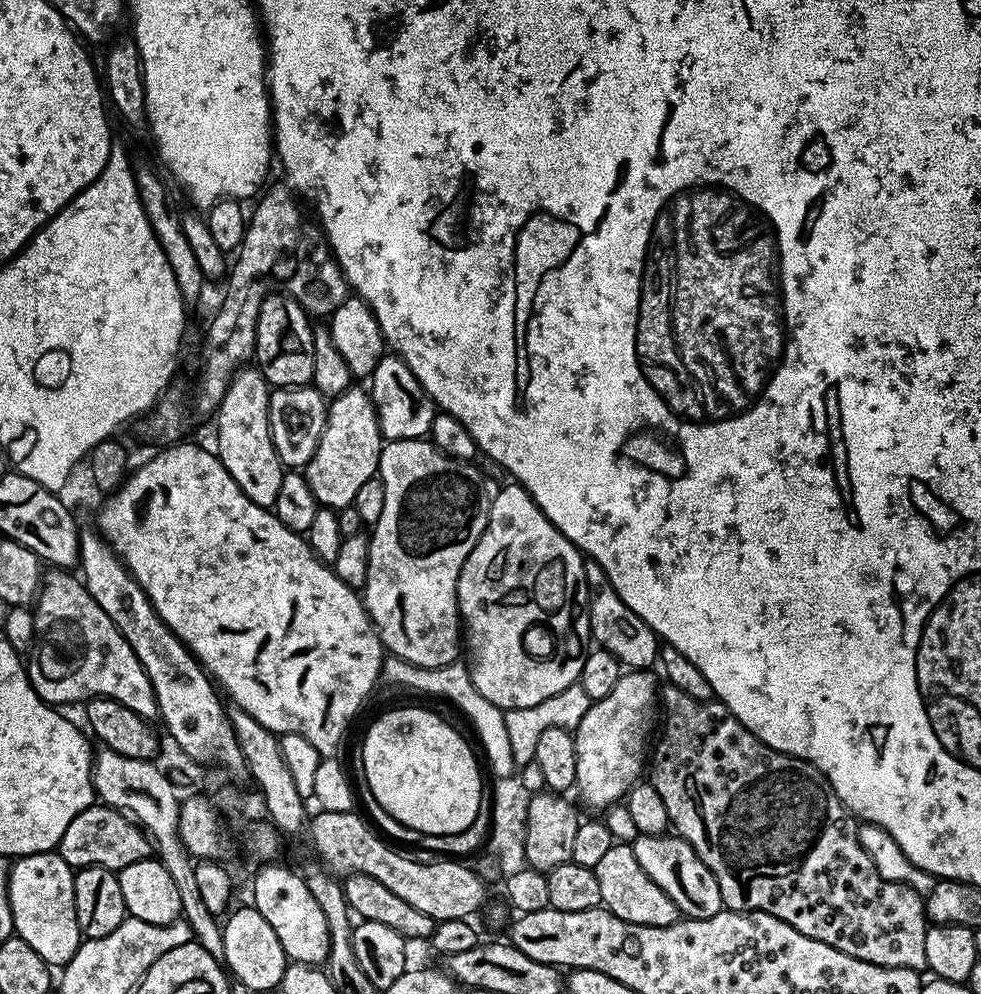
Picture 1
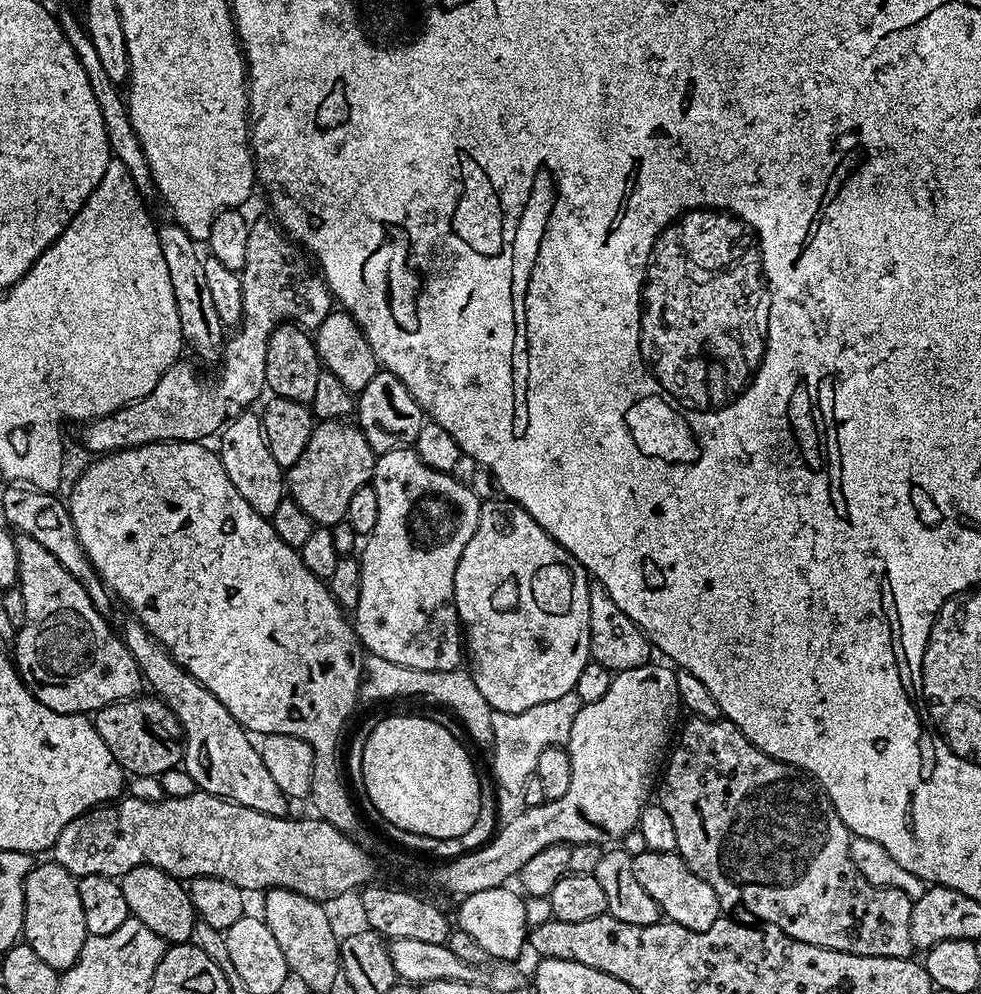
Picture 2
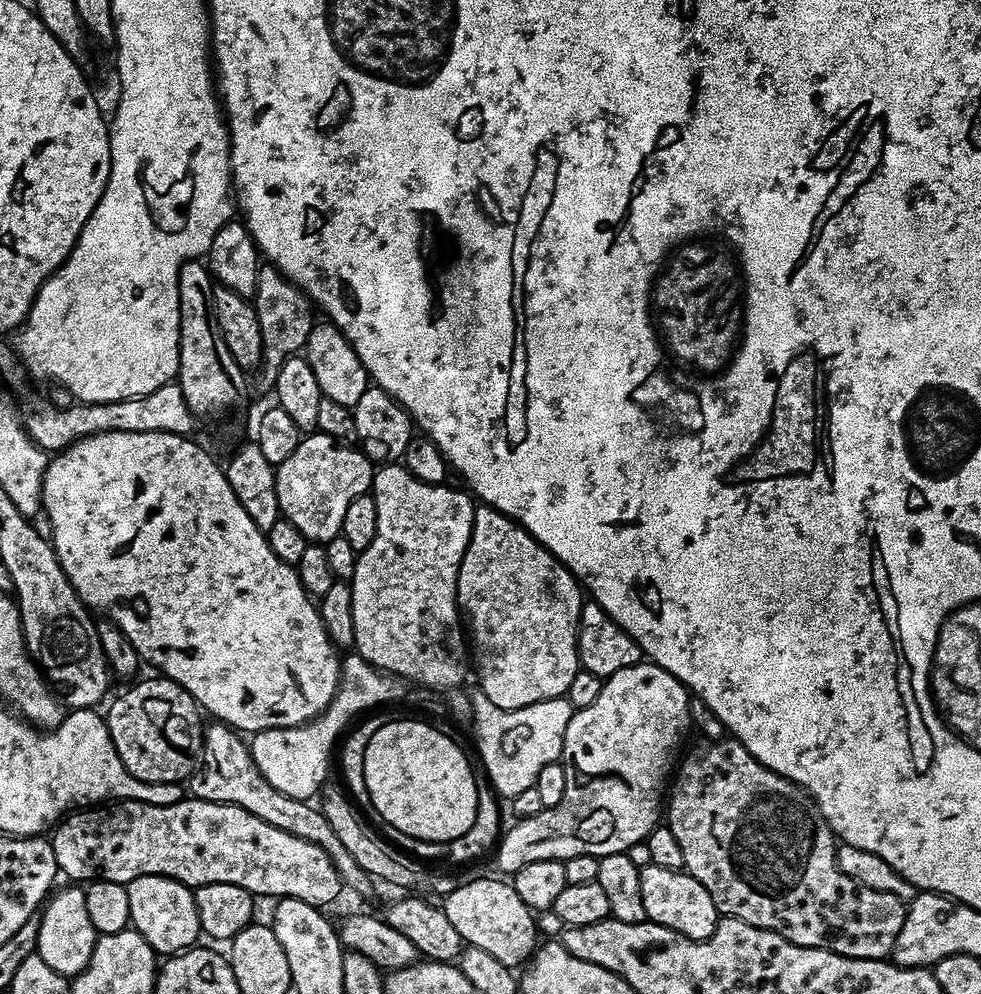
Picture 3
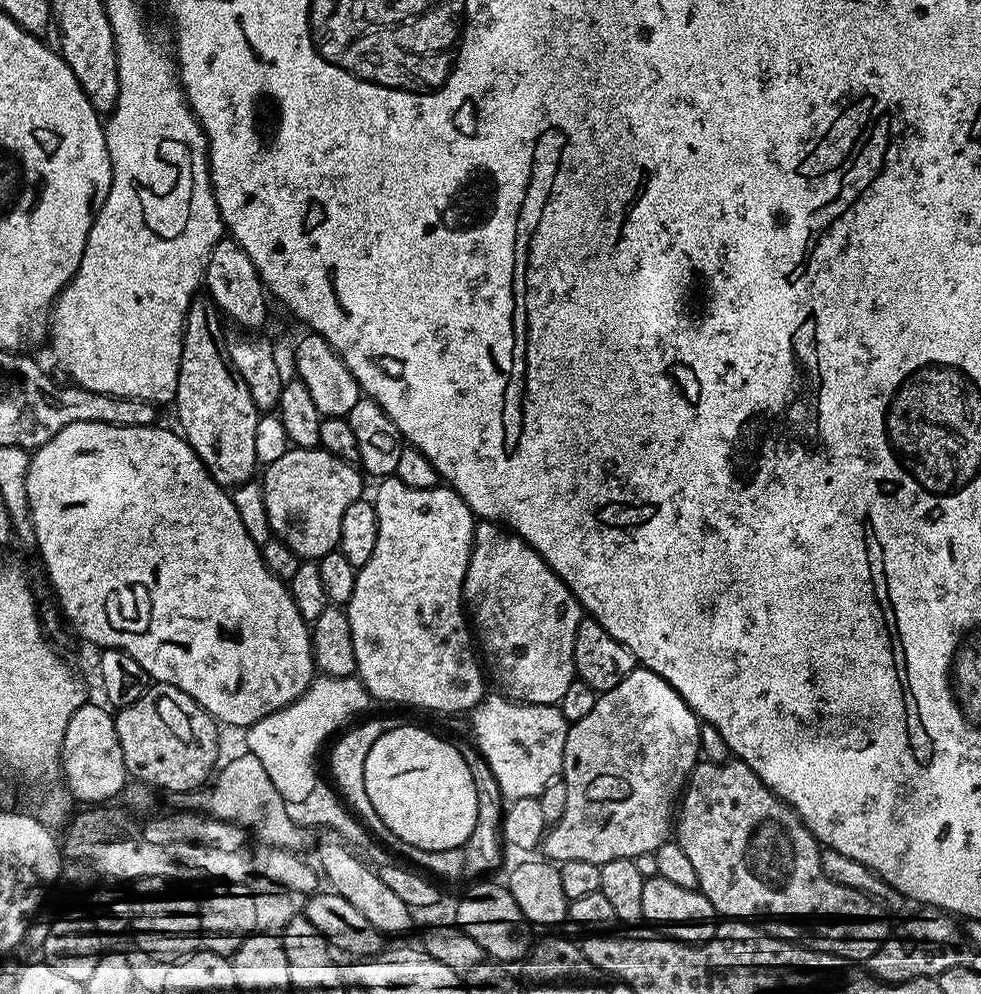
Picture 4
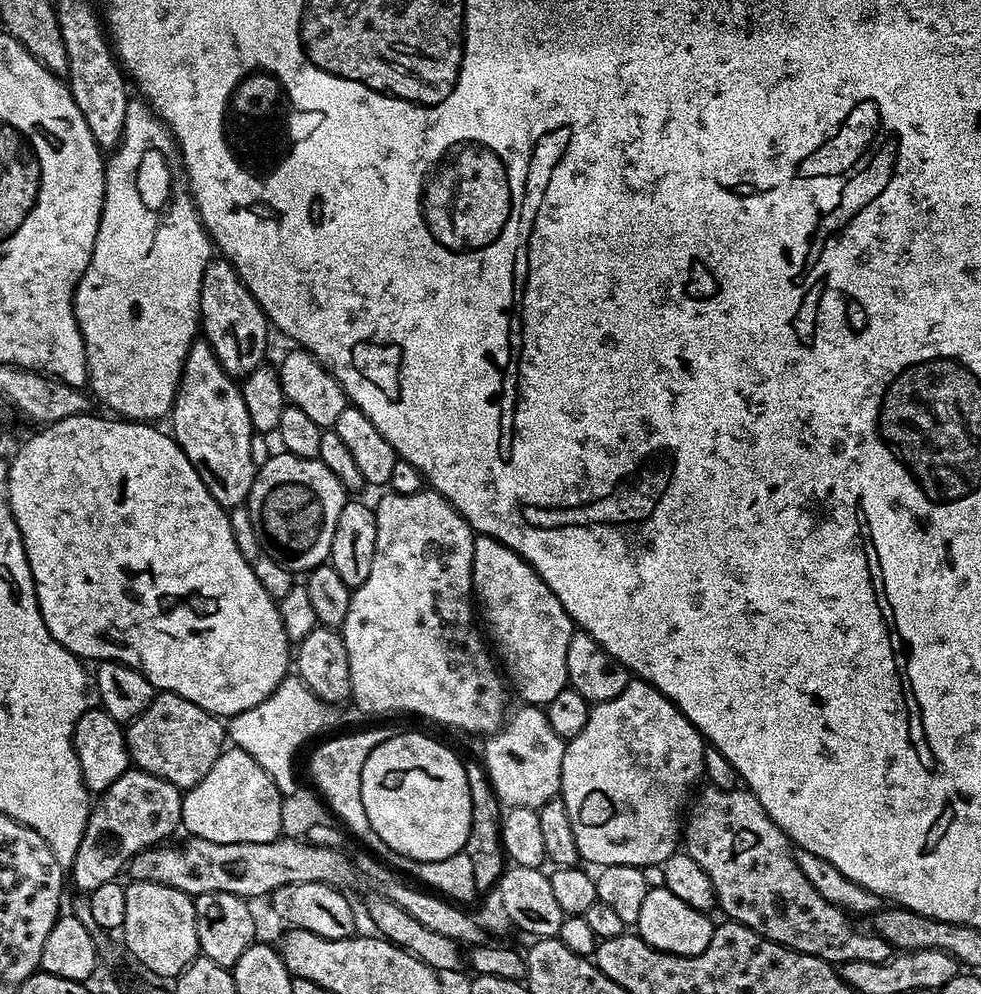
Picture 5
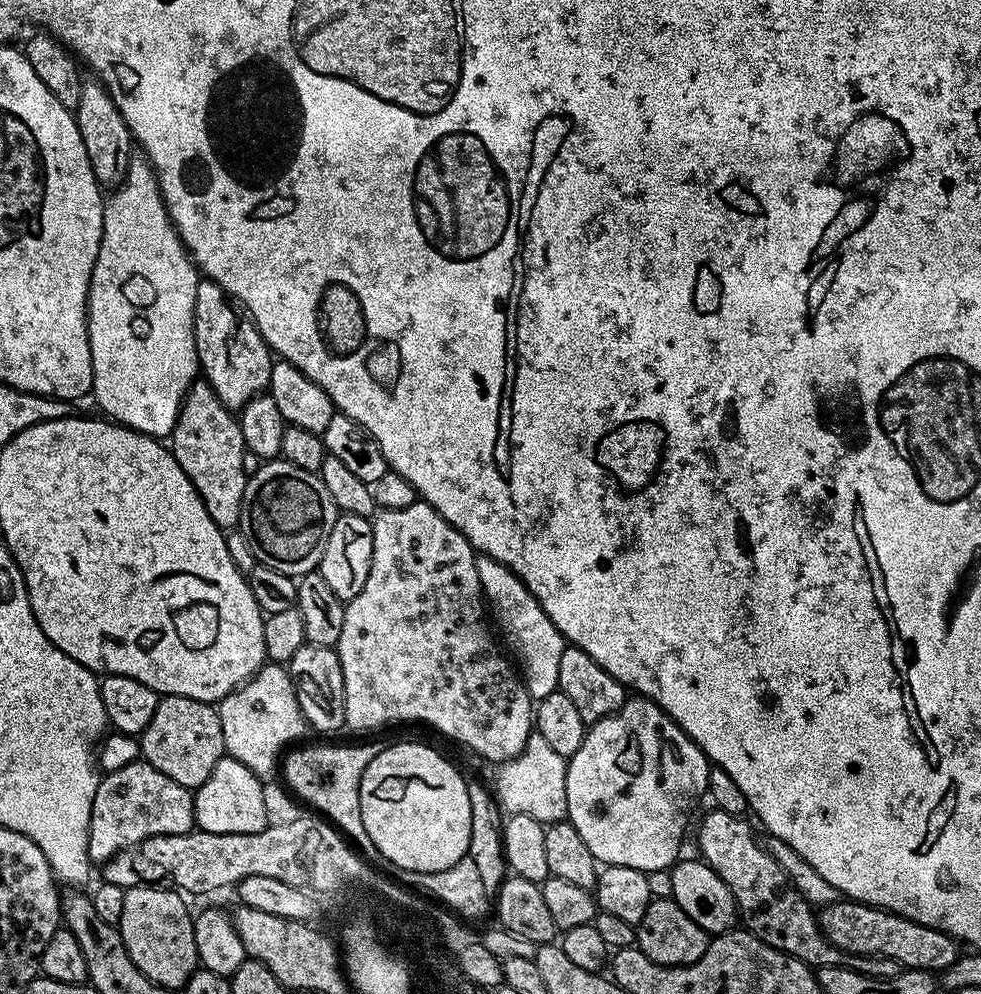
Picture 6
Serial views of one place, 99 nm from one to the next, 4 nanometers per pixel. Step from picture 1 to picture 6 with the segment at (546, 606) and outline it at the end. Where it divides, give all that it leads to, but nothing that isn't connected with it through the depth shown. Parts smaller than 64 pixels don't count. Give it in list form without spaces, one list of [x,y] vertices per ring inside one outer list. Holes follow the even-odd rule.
[[[477,555],[478,582],[484,591],[484,598],[491,615],[500,619],[500,628],[504,631],[506,639],[512,643],[516,651],[515,659],[518,661],[518,671],[523,679],[526,690],[533,701],[546,698],[546,694],[557,691],[558,665],[562,658],[562,650],[566,646],[564,635],[550,622],[546,610],[530,594],[530,590],[518,579],[502,562],[489,556]],[[493,612],[493,613],[492,613]],[[520,659],[520,664],[519,660]]]

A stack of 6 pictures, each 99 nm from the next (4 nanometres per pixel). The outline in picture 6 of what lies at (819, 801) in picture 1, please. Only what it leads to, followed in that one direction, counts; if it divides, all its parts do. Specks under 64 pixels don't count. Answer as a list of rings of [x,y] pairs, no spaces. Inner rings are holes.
[[[711,810],[704,816],[704,821],[700,824],[700,852],[705,864],[711,866],[726,882],[730,894],[734,894],[736,899],[736,910],[743,927],[752,932],[762,942],[766,942],[771,948],[777,948],[779,952],[790,954],[798,958],[803,964],[811,966],[813,969],[825,968],[826,966],[846,966],[846,970],[858,970],[858,974],[866,974],[870,978],[894,978],[902,969],[894,958],[885,956],[859,956],[838,950],[820,933],[820,922],[813,905],[807,904],[802,898],[802,894],[796,892],[796,888],[786,878],[782,866],[764,848],[763,843],[756,840],[757,829],[747,824],[747,819],[731,816],[719,810]]]

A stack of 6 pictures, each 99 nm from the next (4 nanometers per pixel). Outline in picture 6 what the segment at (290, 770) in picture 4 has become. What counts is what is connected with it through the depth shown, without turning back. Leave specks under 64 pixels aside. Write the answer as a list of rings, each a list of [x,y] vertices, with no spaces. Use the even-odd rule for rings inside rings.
[[[265,663],[241,688],[235,688],[226,699],[219,701],[218,711],[225,753],[249,767],[263,782],[271,781],[275,772],[277,775],[282,753],[296,742],[291,740],[306,732],[304,715],[294,694],[292,675],[282,664]]]

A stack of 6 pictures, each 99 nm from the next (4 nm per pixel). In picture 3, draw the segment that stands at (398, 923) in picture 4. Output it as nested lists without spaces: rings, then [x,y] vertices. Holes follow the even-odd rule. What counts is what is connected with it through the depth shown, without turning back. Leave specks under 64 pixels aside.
[[[212,722],[204,730],[204,748],[200,751],[200,762],[195,772],[188,777],[186,788],[195,799],[209,800],[219,804],[242,806],[242,810],[250,810],[254,818],[262,818],[262,822],[270,822],[270,826],[278,826],[278,830],[286,830],[286,834],[294,834],[294,838],[302,838],[322,846],[326,854],[334,862],[341,881],[348,884],[356,892],[368,892],[374,887],[373,881],[350,858],[346,846],[342,846],[338,834],[326,822],[319,807],[313,806],[307,800],[295,800],[270,786],[266,778],[258,770],[252,757],[252,749],[246,743],[245,737],[226,724]]]

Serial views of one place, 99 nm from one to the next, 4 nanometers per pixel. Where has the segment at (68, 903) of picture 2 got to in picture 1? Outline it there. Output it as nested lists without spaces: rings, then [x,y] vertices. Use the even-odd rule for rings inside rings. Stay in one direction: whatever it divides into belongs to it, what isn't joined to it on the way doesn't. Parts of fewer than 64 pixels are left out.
[[[56,850],[13,859],[8,869],[8,901],[15,935],[22,937],[49,966],[68,964],[82,939],[74,906],[75,881],[76,872]]]

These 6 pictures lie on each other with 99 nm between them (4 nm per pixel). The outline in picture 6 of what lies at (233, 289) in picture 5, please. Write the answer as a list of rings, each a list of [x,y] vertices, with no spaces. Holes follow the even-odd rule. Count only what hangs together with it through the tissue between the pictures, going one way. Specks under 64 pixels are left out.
[[[207,278],[201,279],[198,294],[194,294],[194,342],[203,379],[208,381],[214,394],[218,394],[218,398],[227,408],[243,409],[244,405],[267,389],[270,382],[270,370],[274,363],[272,349],[262,338],[252,317],[237,305],[226,290],[222,290],[222,286],[218,286],[218,282]]]

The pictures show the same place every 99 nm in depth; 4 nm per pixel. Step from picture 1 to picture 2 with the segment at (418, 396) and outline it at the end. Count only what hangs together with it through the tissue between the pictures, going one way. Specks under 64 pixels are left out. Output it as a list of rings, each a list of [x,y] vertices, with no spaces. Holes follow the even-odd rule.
[[[378,370],[358,394],[354,416],[366,442],[370,442],[372,451],[377,454],[415,445],[418,430],[422,430],[426,422],[414,394],[410,394],[408,387],[393,372],[383,370]]]

